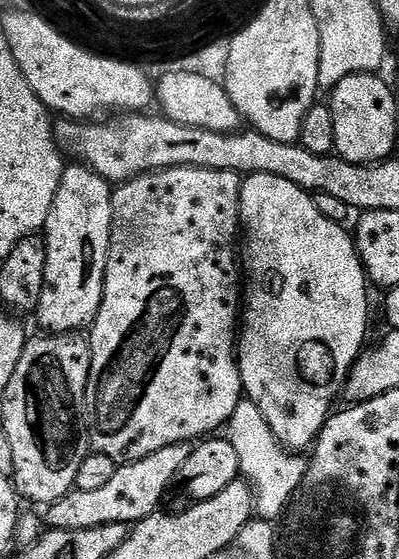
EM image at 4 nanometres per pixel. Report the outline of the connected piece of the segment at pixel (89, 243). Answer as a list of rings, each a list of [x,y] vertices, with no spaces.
[[[71,164],[63,170],[57,199],[53,199],[49,219],[41,230],[47,242],[45,287],[34,316],[39,317],[39,325],[43,328],[40,330],[47,333],[79,333],[95,324],[103,298],[107,252],[111,246],[112,182],[97,175],[88,165]]]

